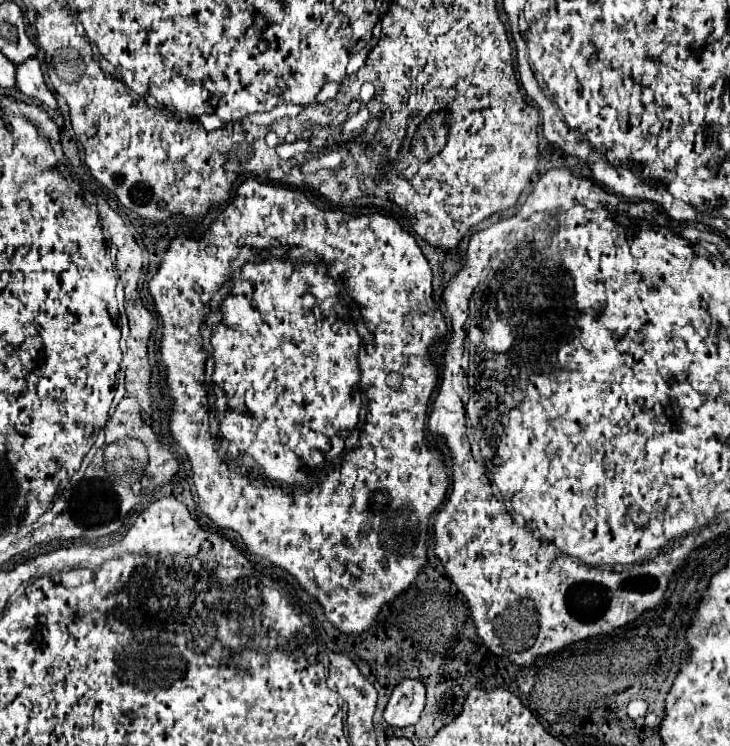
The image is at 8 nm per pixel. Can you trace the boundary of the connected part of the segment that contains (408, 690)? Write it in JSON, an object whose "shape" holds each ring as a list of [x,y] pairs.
{"shape":[[[419,679],[401,680],[383,712],[383,718],[389,726],[405,728],[419,722],[419,716],[425,706],[425,684]]]}

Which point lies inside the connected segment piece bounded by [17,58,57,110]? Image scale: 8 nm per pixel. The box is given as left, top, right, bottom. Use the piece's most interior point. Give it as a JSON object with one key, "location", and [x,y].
{"location":[30,81]}

